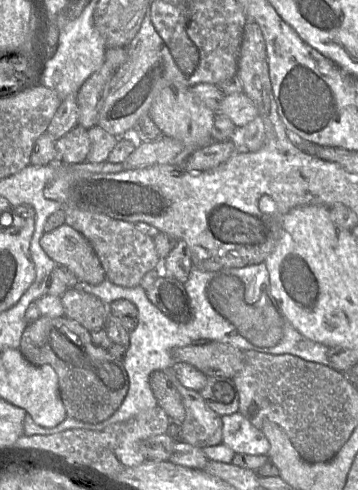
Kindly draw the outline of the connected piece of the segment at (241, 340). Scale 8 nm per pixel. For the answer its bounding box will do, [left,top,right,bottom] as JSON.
[24,263,329,435]

